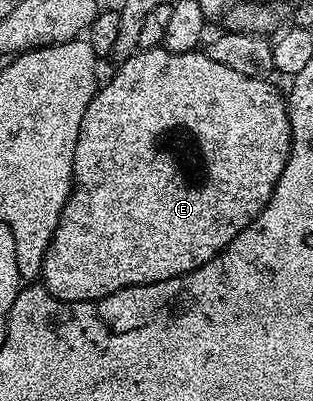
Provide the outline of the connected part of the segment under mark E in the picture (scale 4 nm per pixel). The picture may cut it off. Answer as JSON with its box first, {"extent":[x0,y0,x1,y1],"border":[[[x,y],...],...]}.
{"extent":[41,48,291,302],"border":[[[166,48],[139,50],[118,63],[115,75],[96,89],[85,108],[81,128],[77,132],[77,148],[73,152],[73,176],[71,195],[61,212],[59,226],[53,232],[53,240],[45,252],[41,284],[57,300],[62,302],[96,302],[121,288],[144,286],[164,282],[201,268],[213,260],[241,231],[254,222],[257,215],[269,204],[277,180],[291,155],[291,121],[287,115],[284,95],[278,94],[267,78],[241,76],[217,60],[209,60],[205,52],[169,52]]]}

